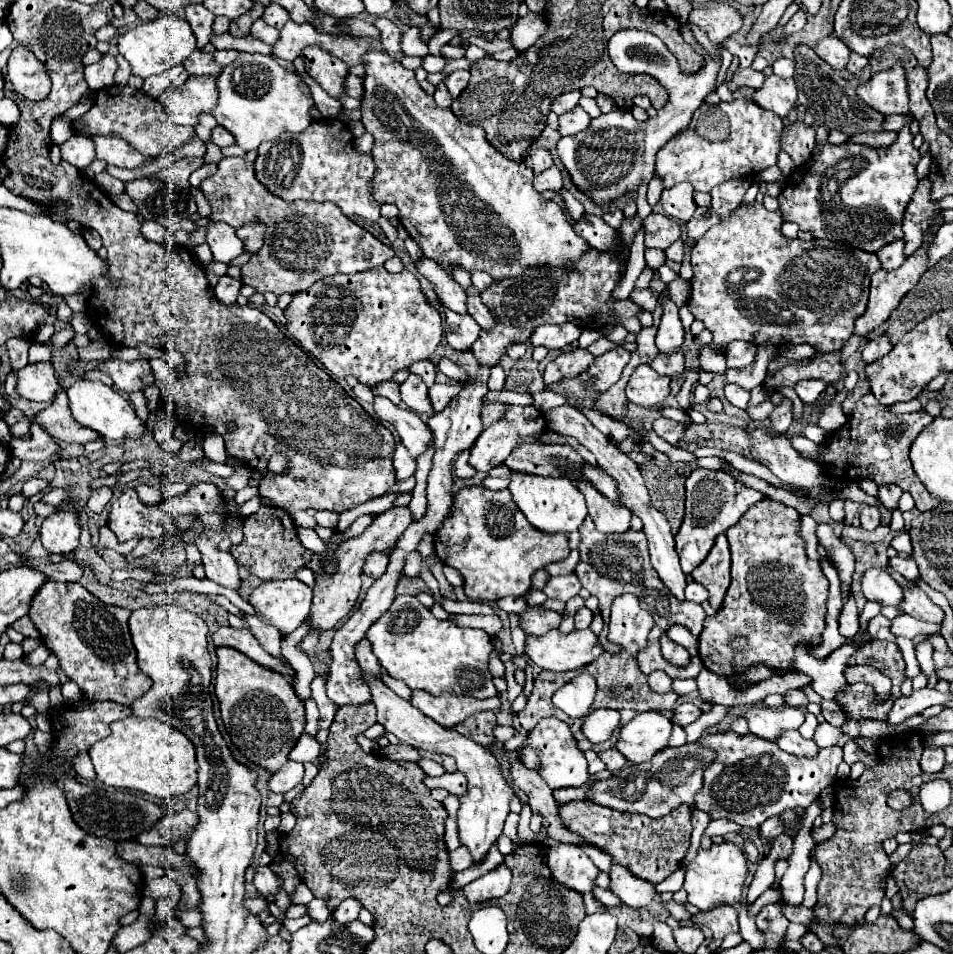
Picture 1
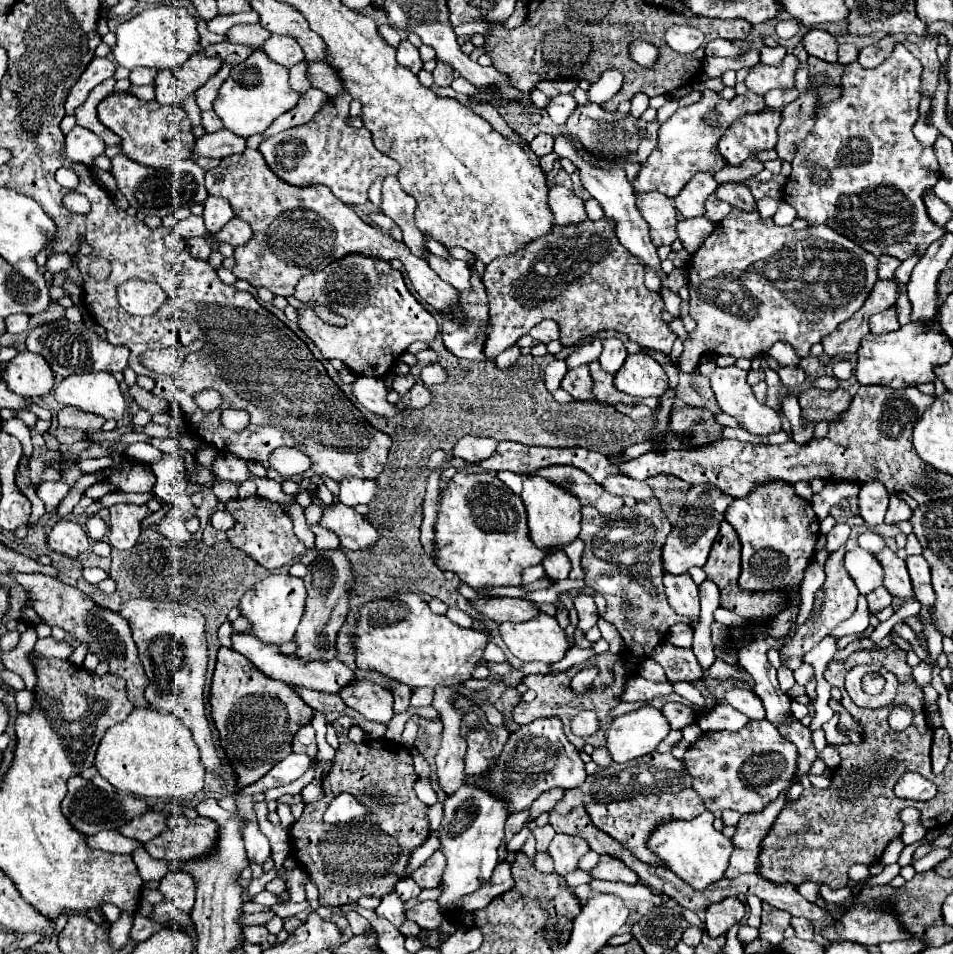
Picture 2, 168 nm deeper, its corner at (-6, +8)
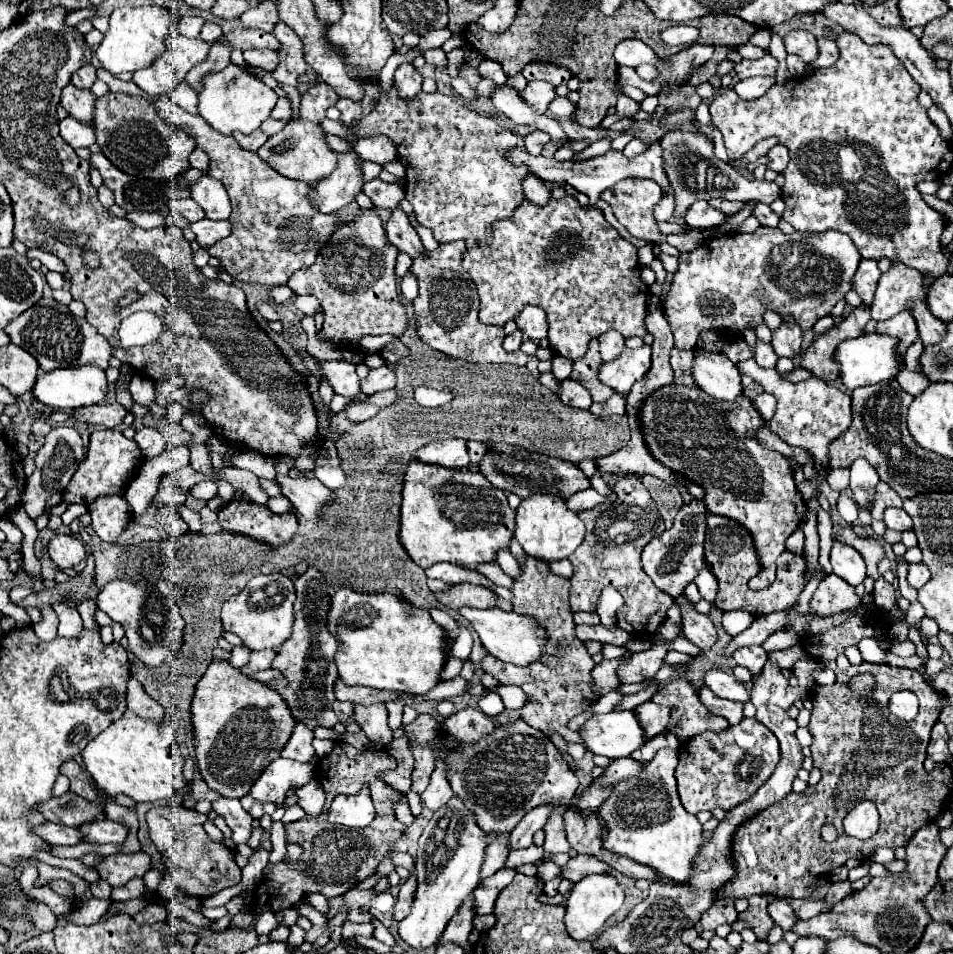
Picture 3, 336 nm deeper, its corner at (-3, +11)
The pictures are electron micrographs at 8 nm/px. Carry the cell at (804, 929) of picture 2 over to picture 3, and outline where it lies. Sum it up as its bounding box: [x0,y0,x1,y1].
[768,900,796,930]

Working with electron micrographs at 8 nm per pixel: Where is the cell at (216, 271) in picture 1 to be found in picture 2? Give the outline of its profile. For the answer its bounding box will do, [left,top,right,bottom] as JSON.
[215,217,251,247]

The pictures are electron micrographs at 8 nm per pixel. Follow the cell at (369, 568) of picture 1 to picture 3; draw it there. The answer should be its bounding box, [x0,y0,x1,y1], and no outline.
[274,474,332,520]

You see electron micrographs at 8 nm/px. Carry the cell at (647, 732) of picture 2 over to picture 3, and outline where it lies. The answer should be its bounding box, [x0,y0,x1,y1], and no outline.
[578,710,646,760]

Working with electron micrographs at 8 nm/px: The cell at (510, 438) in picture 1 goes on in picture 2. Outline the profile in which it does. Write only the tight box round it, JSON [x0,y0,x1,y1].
[453,437,497,463]

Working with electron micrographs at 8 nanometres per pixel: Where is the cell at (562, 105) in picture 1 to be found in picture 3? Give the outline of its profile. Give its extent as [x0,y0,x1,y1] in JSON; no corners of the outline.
[522,62,572,86]

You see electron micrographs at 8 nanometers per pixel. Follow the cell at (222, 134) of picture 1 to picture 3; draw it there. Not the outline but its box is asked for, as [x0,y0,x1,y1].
[170,82,196,114]

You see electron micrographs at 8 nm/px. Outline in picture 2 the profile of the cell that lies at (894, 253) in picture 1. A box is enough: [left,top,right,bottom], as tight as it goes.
[879,255,901,279]

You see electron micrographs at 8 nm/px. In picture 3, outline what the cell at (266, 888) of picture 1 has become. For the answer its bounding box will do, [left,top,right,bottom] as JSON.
[212,798,252,844]

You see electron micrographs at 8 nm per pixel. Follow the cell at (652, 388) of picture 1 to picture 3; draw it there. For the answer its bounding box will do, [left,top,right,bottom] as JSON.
[598,346,650,394]

